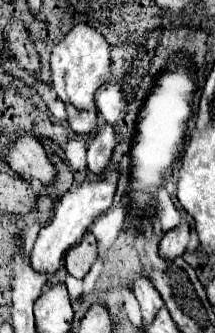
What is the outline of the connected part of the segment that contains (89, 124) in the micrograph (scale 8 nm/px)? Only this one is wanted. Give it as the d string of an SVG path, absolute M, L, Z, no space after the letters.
M77 24L73 30L53 46L51 52L51 84L57 96L63 100L69 126L75 134L91 134L97 128L95 92L111 78L109 72L109 44L89 24Z

